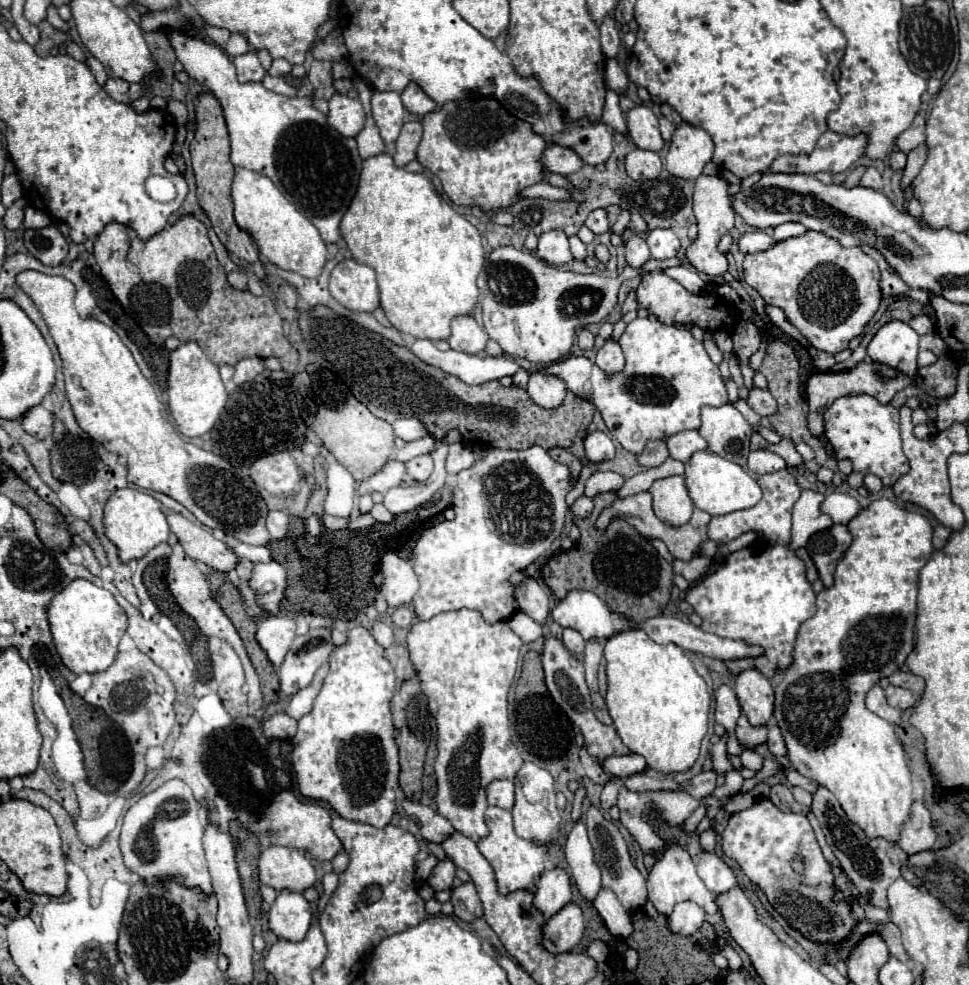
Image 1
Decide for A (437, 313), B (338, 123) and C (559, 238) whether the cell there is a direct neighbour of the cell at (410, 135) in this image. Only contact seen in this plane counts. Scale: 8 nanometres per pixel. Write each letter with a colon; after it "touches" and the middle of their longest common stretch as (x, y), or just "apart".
A: touches (394, 161)
B: apart
C: apart

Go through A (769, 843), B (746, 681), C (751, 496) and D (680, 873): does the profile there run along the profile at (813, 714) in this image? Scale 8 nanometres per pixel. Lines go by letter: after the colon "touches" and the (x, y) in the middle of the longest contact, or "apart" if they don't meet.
A: apart
B: touches (773, 702)
C: apart
D: apart

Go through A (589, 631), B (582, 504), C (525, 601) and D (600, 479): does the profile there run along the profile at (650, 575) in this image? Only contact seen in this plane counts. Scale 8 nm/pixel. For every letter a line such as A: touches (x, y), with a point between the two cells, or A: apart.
A: touches (600, 598)
B: touches (589, 514)
C: touches (546, 587)
D: touches (604, 492)

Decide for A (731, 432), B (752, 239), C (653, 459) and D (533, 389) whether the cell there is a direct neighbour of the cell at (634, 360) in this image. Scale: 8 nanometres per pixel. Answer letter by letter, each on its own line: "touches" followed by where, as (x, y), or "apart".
A: touches (705, 406)
B: apart
C: touches (647, 442)
D: touches (557, 377)

